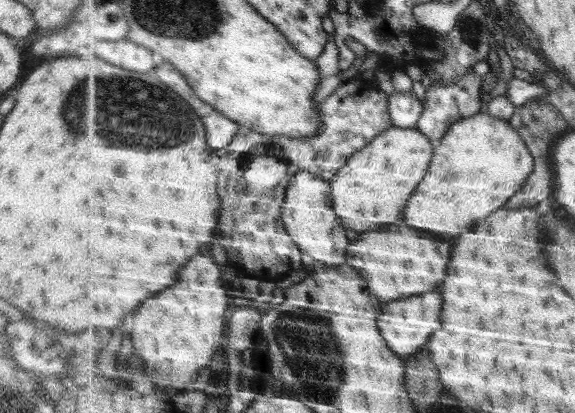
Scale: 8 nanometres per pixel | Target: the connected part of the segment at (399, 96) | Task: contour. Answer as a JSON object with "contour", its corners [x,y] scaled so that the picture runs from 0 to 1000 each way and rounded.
{"contour":[[[718,218],[711,223],[685,223],[680,237],[680,281],[683,303],[710,312],[722,310],[732,291],[741,257],[729,230]]]}

